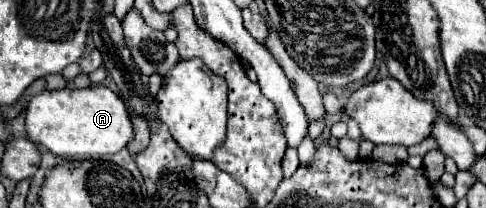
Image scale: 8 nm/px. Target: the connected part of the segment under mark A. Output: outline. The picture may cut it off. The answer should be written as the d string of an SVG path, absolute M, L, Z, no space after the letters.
M104 85L88 89L42 91L26 109L28 139L60 157L102 157L124 149L132 137L132 121L124 101Z

